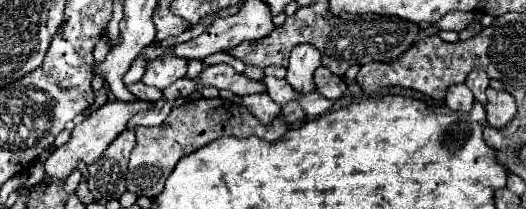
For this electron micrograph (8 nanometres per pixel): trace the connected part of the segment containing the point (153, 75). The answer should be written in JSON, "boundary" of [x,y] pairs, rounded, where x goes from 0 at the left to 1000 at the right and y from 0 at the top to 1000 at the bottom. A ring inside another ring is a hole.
{"boundary":[[[314,258],[314,278],[295,278],[279,297],[279,344],[272,364],[272,392],[279,411],[295,411],[302,431],[317,421],[321,402],[337,392],[356,354],[356,297],[352,278],[337,278],[325,258]]]}

